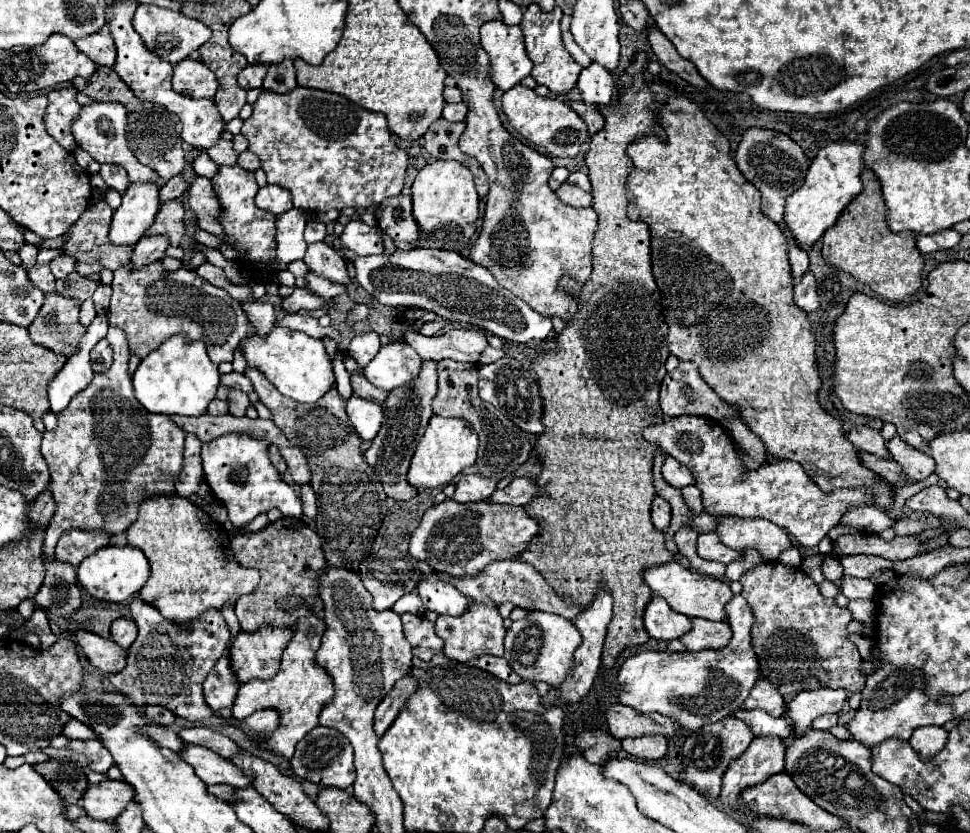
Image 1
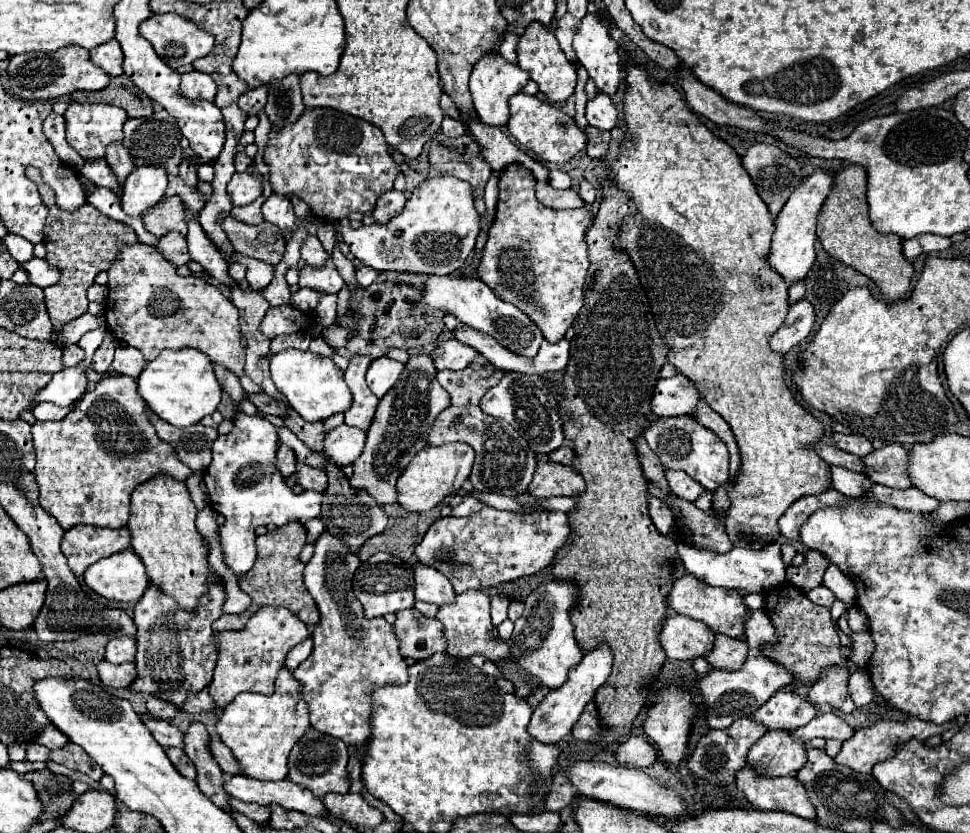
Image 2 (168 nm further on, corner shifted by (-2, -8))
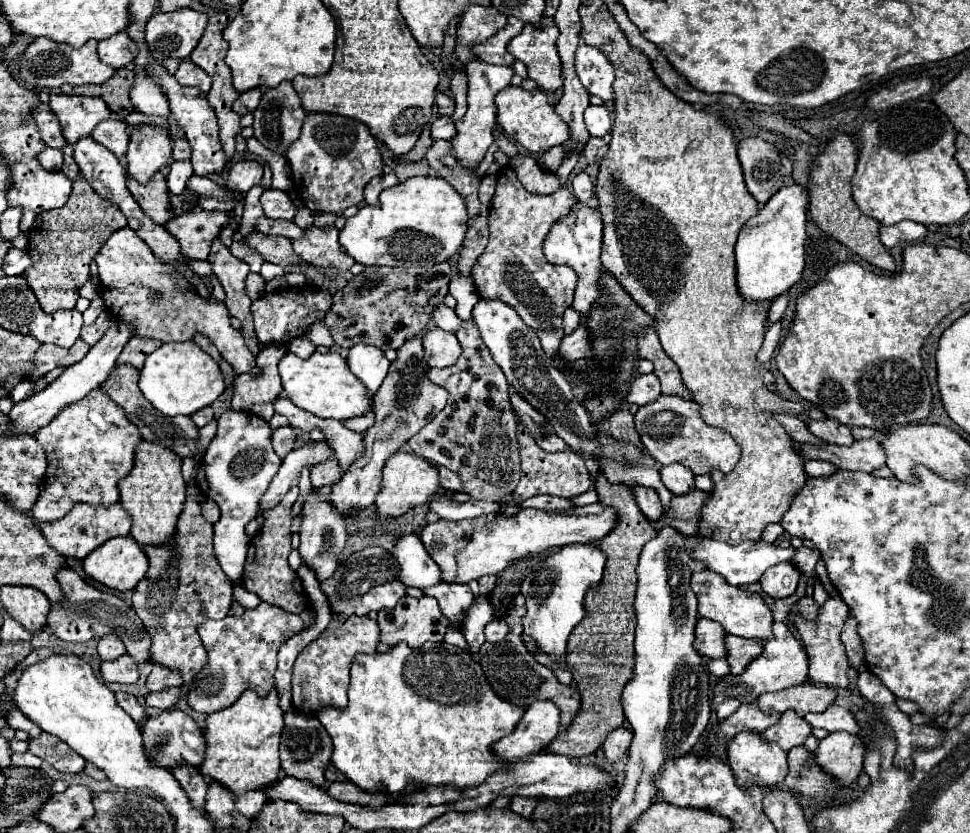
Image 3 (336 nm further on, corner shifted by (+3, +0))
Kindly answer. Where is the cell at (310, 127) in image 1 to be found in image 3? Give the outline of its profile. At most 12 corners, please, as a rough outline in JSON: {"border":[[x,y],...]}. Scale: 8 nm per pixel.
{"border":[[308,112],[286,148],[312,214],[340,214],[384,174],[370,128]]}

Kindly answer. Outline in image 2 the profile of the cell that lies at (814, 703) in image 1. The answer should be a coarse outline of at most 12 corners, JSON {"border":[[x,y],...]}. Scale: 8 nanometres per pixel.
{"border":[[847,668],[825,670],[809,690],[819,708],[851,712]]}

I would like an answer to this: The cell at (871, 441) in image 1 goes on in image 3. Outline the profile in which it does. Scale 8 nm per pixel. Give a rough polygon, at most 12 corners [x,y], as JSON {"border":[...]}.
{"border":[[812,420],[808,430],[828,444],[850,446],[850,428],[838,420]]}

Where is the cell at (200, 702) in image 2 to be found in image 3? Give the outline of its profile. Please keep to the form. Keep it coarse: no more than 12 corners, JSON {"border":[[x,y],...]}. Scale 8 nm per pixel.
{"border":[[180,688],[146,694],[146,706],[174,708],[180,700]]}

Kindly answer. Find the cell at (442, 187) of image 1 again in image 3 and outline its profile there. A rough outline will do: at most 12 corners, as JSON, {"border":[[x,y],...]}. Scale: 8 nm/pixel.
{"border":[[414,176],[340,230],[364,266],[452,260],[468,228],[444,178]]}

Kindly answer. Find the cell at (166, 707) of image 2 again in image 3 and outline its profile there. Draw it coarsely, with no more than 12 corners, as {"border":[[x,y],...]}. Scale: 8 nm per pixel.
{"border":[[154,666],[148,692],[160,692],[170,686],[182,686],[176,670]]}

